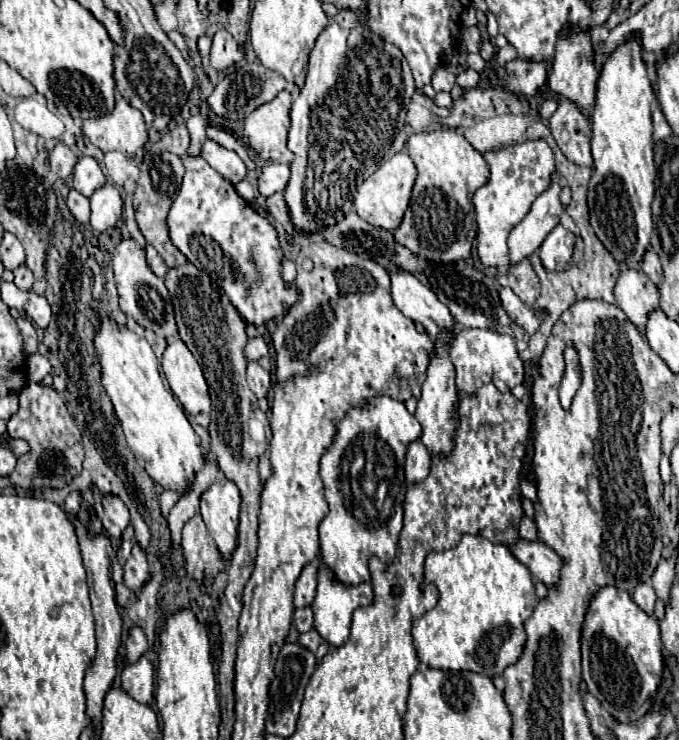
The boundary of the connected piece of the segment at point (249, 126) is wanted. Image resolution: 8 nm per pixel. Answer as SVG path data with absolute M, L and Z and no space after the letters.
M283 90L273 102L259 106L245 118L243 136L247 144L267 162L289 164L293 160L293 152L287 148L291 102L291 94Z

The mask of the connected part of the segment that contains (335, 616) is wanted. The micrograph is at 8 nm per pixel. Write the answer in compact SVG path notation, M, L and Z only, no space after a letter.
M321 564L319 566L319 584L317 584L317 596L313 602L313 614L315 614L315 628L327 640L331 646L343 646L349 640L349 626L351 626L351 614L353 610L361 606L373 604L373 586L369 582L359 586L345 586L333 578L333 574Z

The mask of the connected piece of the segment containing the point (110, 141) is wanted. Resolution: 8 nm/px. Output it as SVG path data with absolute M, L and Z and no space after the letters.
M121 96L111 114L97 120L85 120L83 134L103 152L119 150L127 156L135 156L147 142L143 114L137 108L131 108Z

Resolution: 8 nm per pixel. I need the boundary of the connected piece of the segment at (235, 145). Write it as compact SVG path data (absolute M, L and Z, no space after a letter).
M209 126L209 128L207 128L207 136L209 136L209 140L217 142L219 146L223 146L223 148L227 148L227 150L237 152L237 154L241 156L241 160L243 160L249 168L255 168L255 164L253 164L253 162L251 162L251 158L247 156L247 148L245 148L245 146L243 146L243 142L241 142L241 140L237 140L231 132Z

